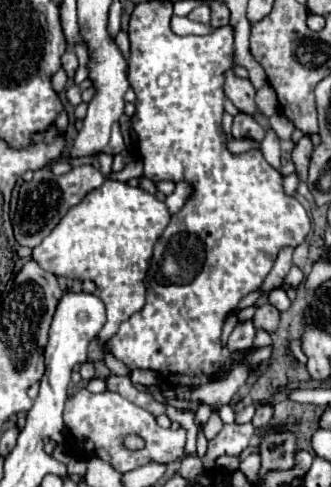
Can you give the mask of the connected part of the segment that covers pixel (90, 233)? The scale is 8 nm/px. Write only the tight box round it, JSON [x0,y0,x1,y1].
[32,179,170,375]

